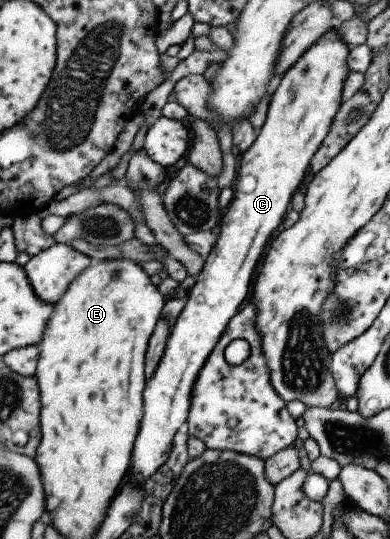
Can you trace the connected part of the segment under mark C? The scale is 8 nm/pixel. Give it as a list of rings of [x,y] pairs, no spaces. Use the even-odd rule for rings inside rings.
[[[328,30],[310,44],[296,64],[280,78],[280,86],[272,90],[274,94],[270,96],[266,120],[252,146],[241,154],[234,196],[230,206],[222,211],[220,238],[210,248],[202,269],[194,278],[194,285],[186,292],[186,304],[172,325],[158,366],[152,378],[145,381],[144,416],[130,464],[134,484],[138,486],[140,482],[143,486],[168,458],[174,432],[186,422],[196,374],[232,316],[250,298],[253,278],[265,250],[280,231],[292,194],[302,182],[310,159],[328,134],[332,118],[342,102],[341,91],[350,72],[346,66],[349,48],[334,30]]]

